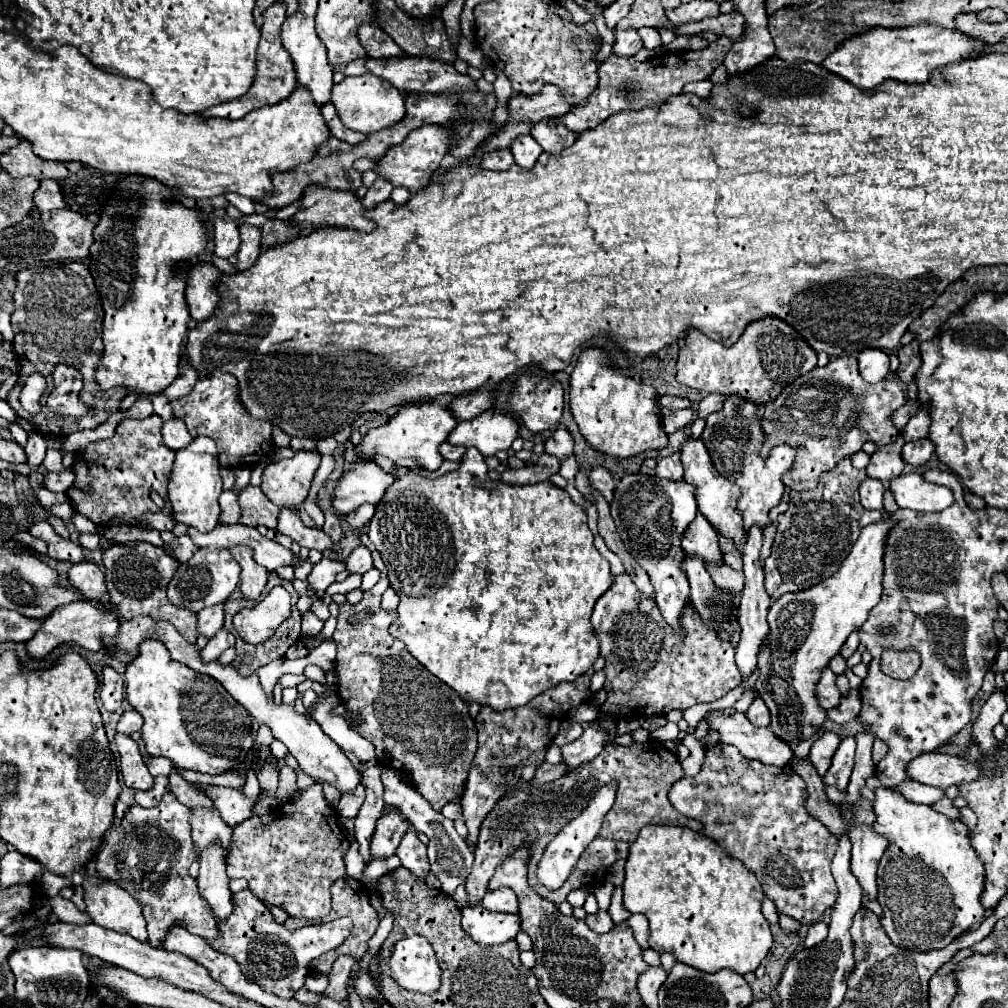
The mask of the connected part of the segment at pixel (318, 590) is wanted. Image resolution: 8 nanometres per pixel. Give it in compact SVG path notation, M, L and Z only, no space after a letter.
M322 557L314 567L312 567L312 573L308 575L308 585L310 589L314 591L316 597L324 597L326 589L336 581L336 575L342 573L346 567L342 561L332 561L332 559L326 559Z

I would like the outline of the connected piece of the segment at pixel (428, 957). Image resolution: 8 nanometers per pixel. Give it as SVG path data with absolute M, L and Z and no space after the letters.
M412 935L394 945L388 969L400 987L422 994L434 993L440 987L440 967L434 949L420 935Z

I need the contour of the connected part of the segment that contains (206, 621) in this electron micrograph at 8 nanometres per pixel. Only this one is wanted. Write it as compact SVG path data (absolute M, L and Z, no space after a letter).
M224 603L206 607L198 613L198 629L208 639L216 633L216 629L222 629L222 625L224 625Z

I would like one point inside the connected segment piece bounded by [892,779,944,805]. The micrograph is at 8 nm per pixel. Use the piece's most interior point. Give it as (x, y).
(922, 794)

